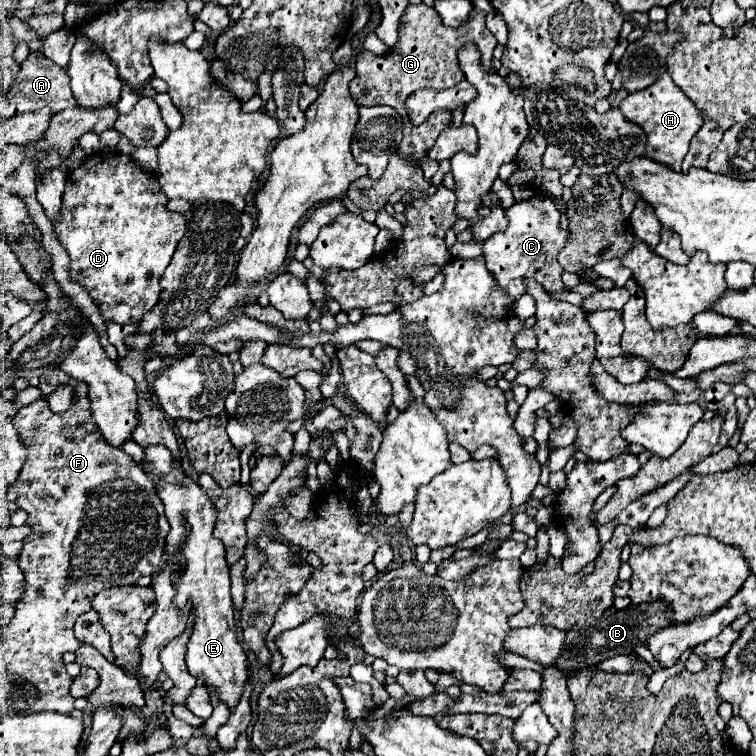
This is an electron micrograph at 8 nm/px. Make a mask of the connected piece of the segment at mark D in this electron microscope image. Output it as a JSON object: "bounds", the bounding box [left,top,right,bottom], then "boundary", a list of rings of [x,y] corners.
{"bounds":[53,132,187,324],"boundary":[[[95,132],[83,134],[79,138],[79,148],[83,148],[89,156],[77,170],[67,174],[63,204],[59,212],[61,220],[53,222],[53,232],[71,256],[71,280],[87,288],[93,300],[103,302],[99,304],[103,318],[115,320],[117,324],[135,324],[145,312],[149,312],[157,304],[161,292],[159,278],[169,266],[173,252],[181,236],[185,234],[187,222],[183,214],[165,210],[167,198],[157,184],[157,176],[153,172],[143,170],[129,154],[121,154],[115,150],[99,150],[99,134]]]}

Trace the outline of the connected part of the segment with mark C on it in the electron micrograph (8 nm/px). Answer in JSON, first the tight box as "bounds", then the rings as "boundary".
{"bounds":[483,196,569,300],"boundary":[[[533,196],[529,200],[515,202],[509,210],[505,210],[505,216],[509,218],[507,230],[493,234],[483,244],[487,268],[497,284],[513,300],[519,300],[523,294],[527,294],[527,286],[523,280],[535,280],[547,292],[567,292],[569,288],[561,280],[563,268],[557,262],[557,254],[569,242],[569,230],[563,230],[559,226],[561,214],[555,208],[555,202],[545,196]]]}

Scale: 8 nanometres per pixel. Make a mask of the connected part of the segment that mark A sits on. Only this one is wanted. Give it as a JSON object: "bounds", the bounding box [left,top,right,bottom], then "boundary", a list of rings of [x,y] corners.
{"bounds":[1,54,77,120],"boundary":[[[29,54],[29,58],[21,64],[19,68],[19,74],[9,90],[9,94],[5,96],[7,100],[7,110],[3,114],[1,120],[9,118],[9,116],[15,116],[17,112],[27,112],[27,110],[39,110],[43,106],[49,106],[55,112],[59,110],[65,110],[65,108],[71,108],[71,106],[77,106],[77,102],[73,100],[73,92],[69,88],[69,76],[65,72],[63,66],[55,64],[53,60],[45,58],[43,54]]]}

